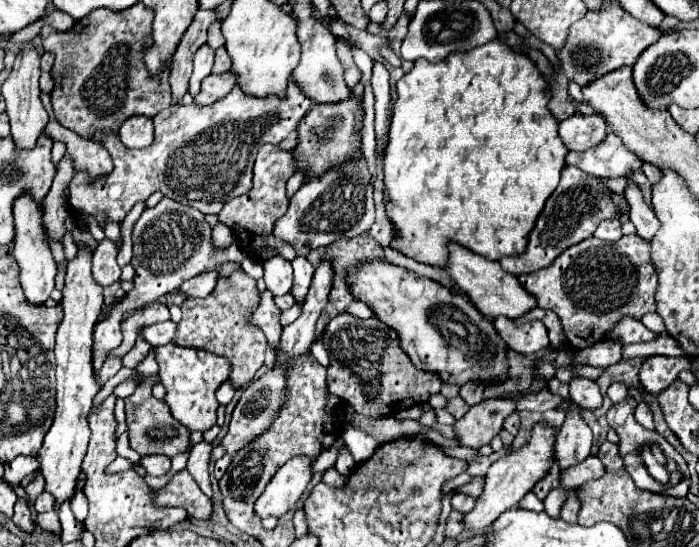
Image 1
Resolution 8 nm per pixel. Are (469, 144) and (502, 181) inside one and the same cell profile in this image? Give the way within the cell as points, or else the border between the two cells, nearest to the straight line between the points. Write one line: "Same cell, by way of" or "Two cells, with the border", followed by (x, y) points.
Same cell, by way of (492, 158)

